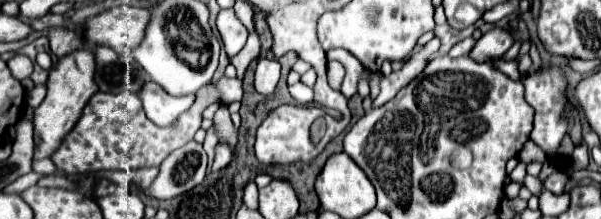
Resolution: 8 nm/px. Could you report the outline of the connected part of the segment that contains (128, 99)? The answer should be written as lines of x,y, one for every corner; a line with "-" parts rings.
221,77
219,81
213,81
199,89
195,93
195,105
187,113
181,113
175,123
169,127
155,127
153,121
149,121
143,113
141,99
129,91
123,93
103,93
97,91
89,99
89,103
83,109
83,115
75,129
67,135
63,145
57,149
57,153
51,157
53,163
67,175
75,173
87,173
87,171
103,171
103,169
123,169
133,171
141,167
159,167
161,161
175,149
179,149
183,143
189,143
195,135
195,131
201,127
203,109
209,103
231,103
241,101
243,87
239,79

